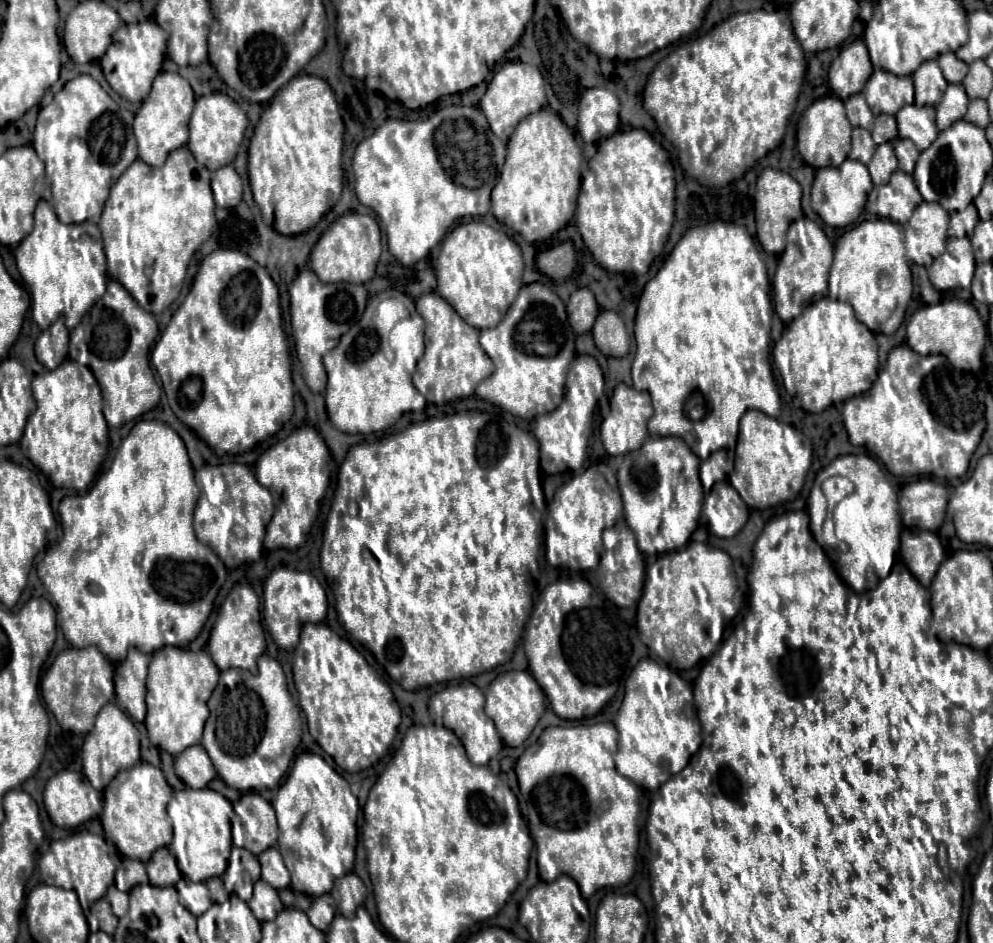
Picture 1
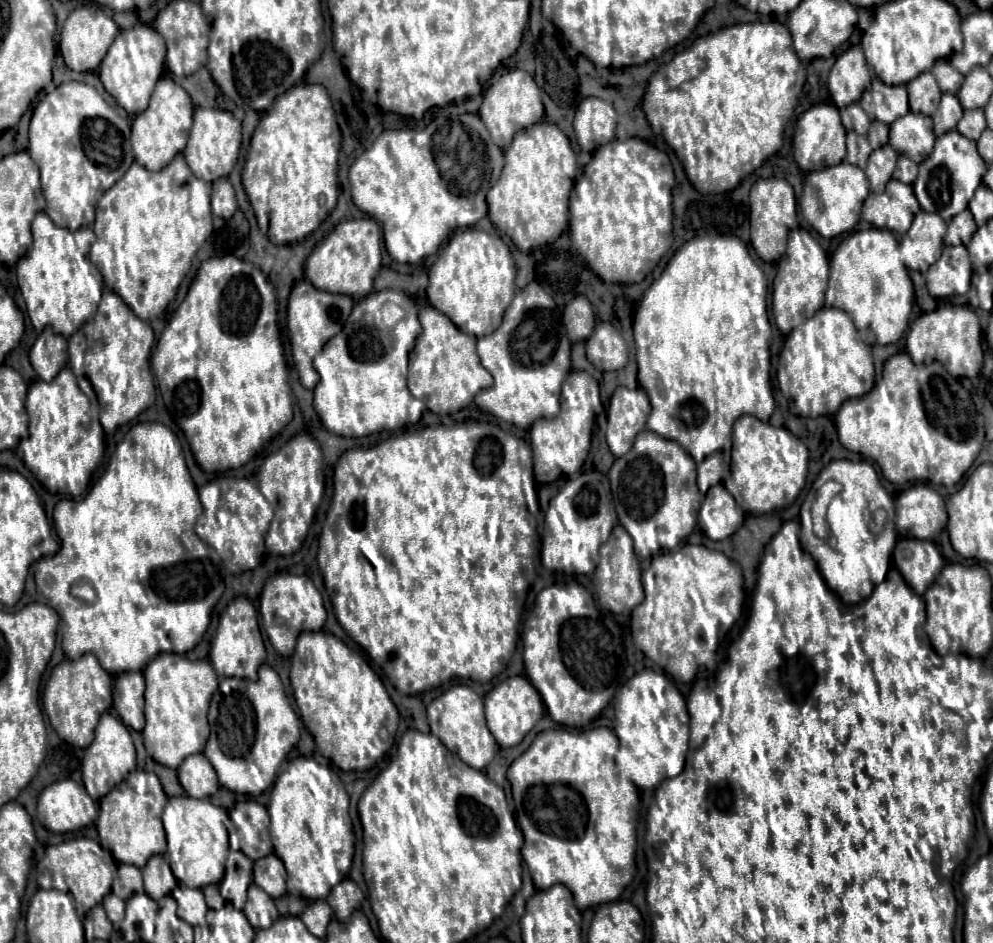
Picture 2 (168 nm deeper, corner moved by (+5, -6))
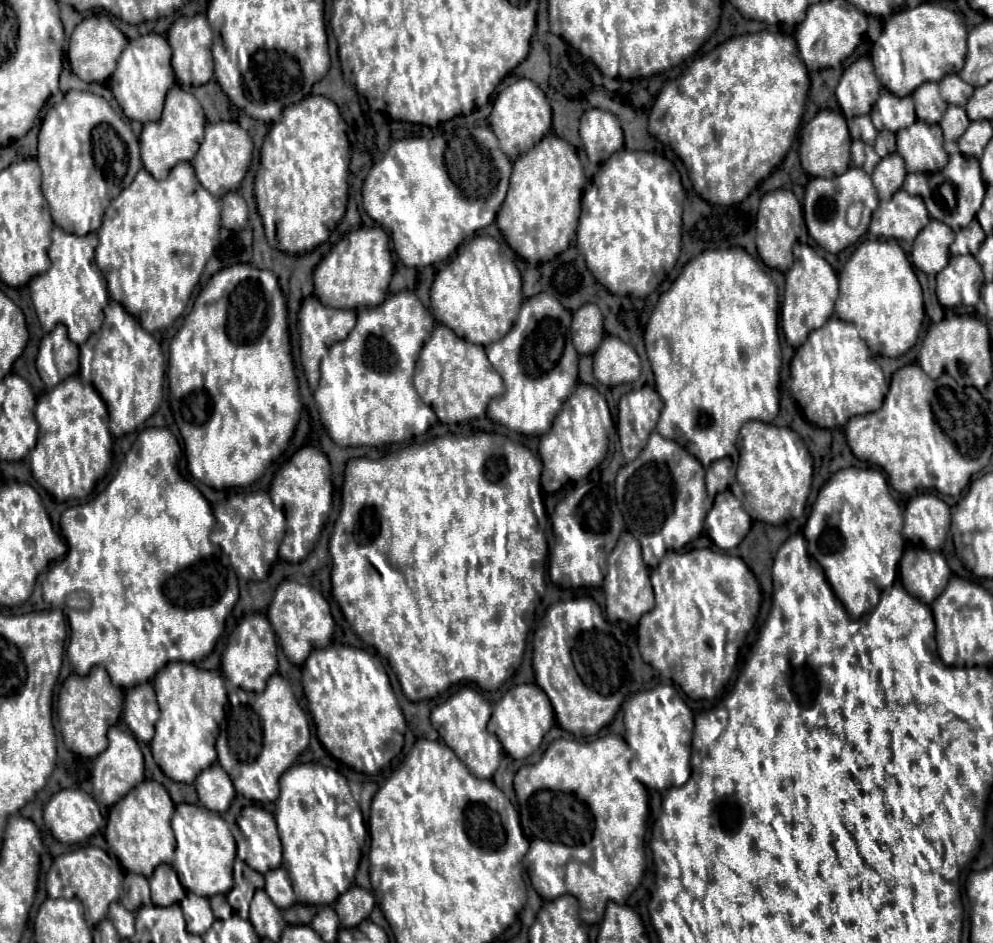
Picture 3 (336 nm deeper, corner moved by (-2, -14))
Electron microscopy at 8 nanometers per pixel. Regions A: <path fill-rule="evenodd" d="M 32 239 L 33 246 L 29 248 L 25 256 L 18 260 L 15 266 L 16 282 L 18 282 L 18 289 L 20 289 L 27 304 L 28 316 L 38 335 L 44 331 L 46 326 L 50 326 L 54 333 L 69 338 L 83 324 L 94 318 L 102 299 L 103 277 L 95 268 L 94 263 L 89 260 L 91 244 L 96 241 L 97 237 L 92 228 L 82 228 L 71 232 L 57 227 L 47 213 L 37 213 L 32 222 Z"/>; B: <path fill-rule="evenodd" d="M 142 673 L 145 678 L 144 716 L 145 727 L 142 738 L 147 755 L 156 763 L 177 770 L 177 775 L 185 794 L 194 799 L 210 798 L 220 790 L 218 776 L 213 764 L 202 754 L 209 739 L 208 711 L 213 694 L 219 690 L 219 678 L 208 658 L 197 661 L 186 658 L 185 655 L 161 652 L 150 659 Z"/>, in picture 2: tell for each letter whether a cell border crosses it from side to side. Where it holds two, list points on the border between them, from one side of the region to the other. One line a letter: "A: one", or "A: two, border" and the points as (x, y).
A: one
B: two, border (201, 752), (197, 751), (190, 754), (176, 769)

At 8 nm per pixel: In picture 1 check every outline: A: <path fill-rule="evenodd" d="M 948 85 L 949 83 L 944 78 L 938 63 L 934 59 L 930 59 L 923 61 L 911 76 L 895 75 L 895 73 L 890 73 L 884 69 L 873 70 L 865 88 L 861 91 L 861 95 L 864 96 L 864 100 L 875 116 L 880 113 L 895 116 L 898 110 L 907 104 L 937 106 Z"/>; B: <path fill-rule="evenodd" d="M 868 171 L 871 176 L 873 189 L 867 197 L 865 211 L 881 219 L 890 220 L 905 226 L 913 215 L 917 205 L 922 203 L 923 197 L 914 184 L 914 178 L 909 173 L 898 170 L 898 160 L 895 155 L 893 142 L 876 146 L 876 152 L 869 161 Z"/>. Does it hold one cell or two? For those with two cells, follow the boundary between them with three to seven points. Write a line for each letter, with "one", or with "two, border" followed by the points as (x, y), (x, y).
A: two, border (911, 76), (913, 90), (915, 103)
B: two, border (897, 170), (884, 183), (873, 186)

